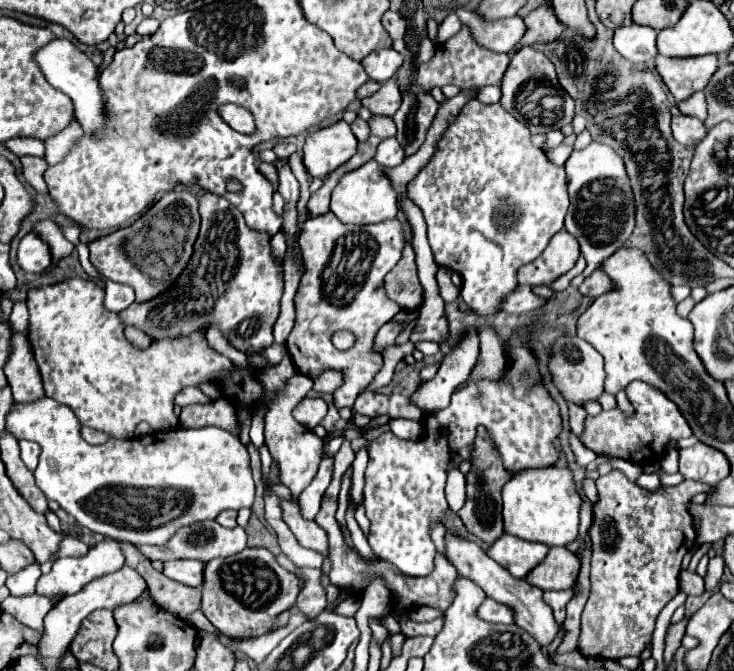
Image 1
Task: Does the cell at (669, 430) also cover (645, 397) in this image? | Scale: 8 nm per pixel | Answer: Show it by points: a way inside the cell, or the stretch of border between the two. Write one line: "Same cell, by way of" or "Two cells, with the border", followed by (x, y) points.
Same cell, by way of (653, 397)

